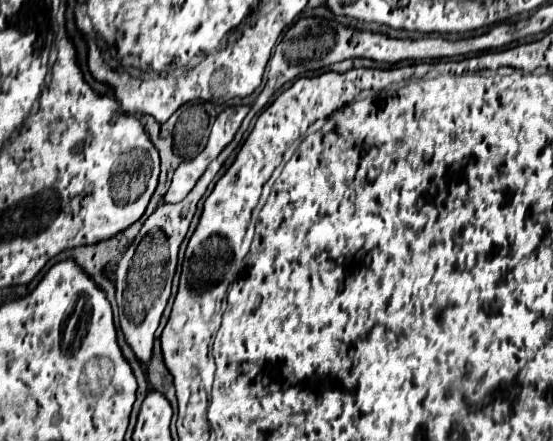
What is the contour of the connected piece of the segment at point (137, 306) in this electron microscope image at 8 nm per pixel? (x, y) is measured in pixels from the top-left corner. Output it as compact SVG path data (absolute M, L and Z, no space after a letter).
M195 189L181 201L179 205L159 205L155 213L145 221L139 237L129 245L127 253L123 253L117 271L115 271L115 289L117 289L117 305L119 305L119 319L125 341L133 349L135 357L141 365L151 359L153 351L153 335L159 327L163 309L171 295L171 281L177 267L177 251L179 245L189 229L189 223L195 215L195 207L203 191Z

